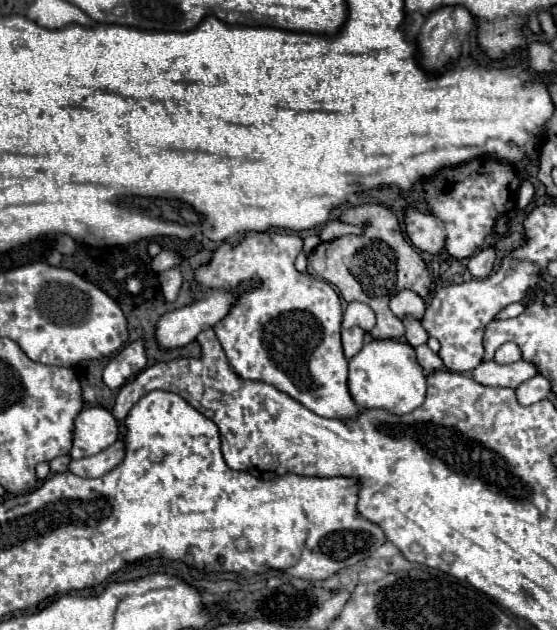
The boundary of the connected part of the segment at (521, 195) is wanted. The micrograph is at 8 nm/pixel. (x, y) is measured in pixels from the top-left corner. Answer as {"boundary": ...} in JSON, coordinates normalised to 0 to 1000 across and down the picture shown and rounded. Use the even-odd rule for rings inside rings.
{"boundary":[[[941,286],[937,295],[934,295],[934,305],[930,305],[930,321],[926,321],[926,330],[930,333],[941,333],[944,327],[957,317],[959,298],[952,292],[952,286]]]}

